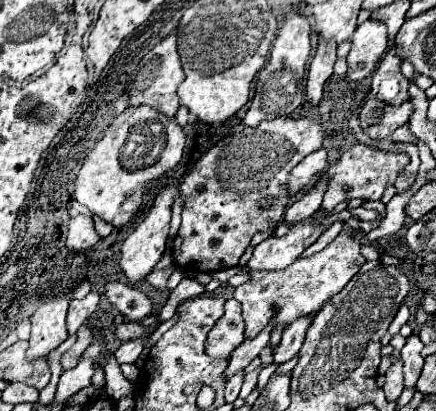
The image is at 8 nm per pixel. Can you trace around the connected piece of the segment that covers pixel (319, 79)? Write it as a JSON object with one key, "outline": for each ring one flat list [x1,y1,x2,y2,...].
{"outline":[[335,39,329,41,319,41,317,53,309,65,309,75,307,75,307,101,315,107,321,101,323,85,333,73,333,63,335,63,335,49,337,43]]}

